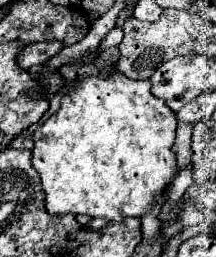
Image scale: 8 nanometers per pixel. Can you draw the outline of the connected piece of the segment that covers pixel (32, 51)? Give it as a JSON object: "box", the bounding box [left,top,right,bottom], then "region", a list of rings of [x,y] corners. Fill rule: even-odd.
{"box":[19,40,63,68],"region":[[[59,40],[29,44],[29,46],[21,52],[21,56],[19,56],[19,66],[23,66],[23,68],[41,66],[41,64],[47,62],[51,56],[55,56],[61,48],[63,48],[63,44],[61,44]]]}

